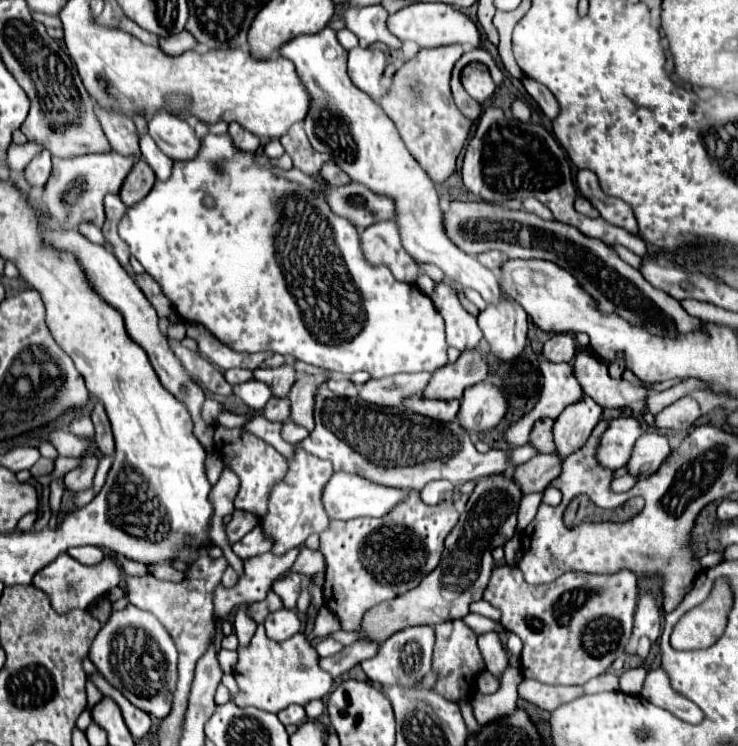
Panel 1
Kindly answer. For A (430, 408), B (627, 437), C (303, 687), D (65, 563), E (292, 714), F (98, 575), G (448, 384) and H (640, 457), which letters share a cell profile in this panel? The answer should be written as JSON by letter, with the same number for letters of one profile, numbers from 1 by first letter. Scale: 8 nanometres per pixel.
{"A":1,"B":2,"C":3,"D":4,"E":5,"F":4,"G":6,"H":7}

